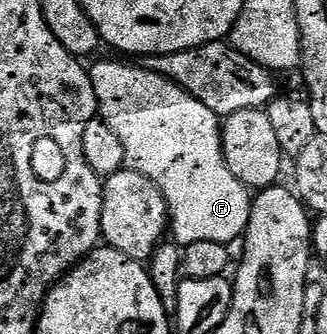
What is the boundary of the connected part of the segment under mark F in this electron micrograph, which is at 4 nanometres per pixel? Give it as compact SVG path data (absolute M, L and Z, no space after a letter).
M98 63L95 67L91 66L89 72L98 102L98 115L120 137L126 153L126 167L148 177L148 181L152 181L164 197L173 242L185 249L188 245L196 245L196 241L216 241L230 245L233 239L241 240L250 220L252 191L238 180L232 169L228 169L222 148L220 116L212 113L204 101L196 101L192 93L163 75L146 70L145 66Z

